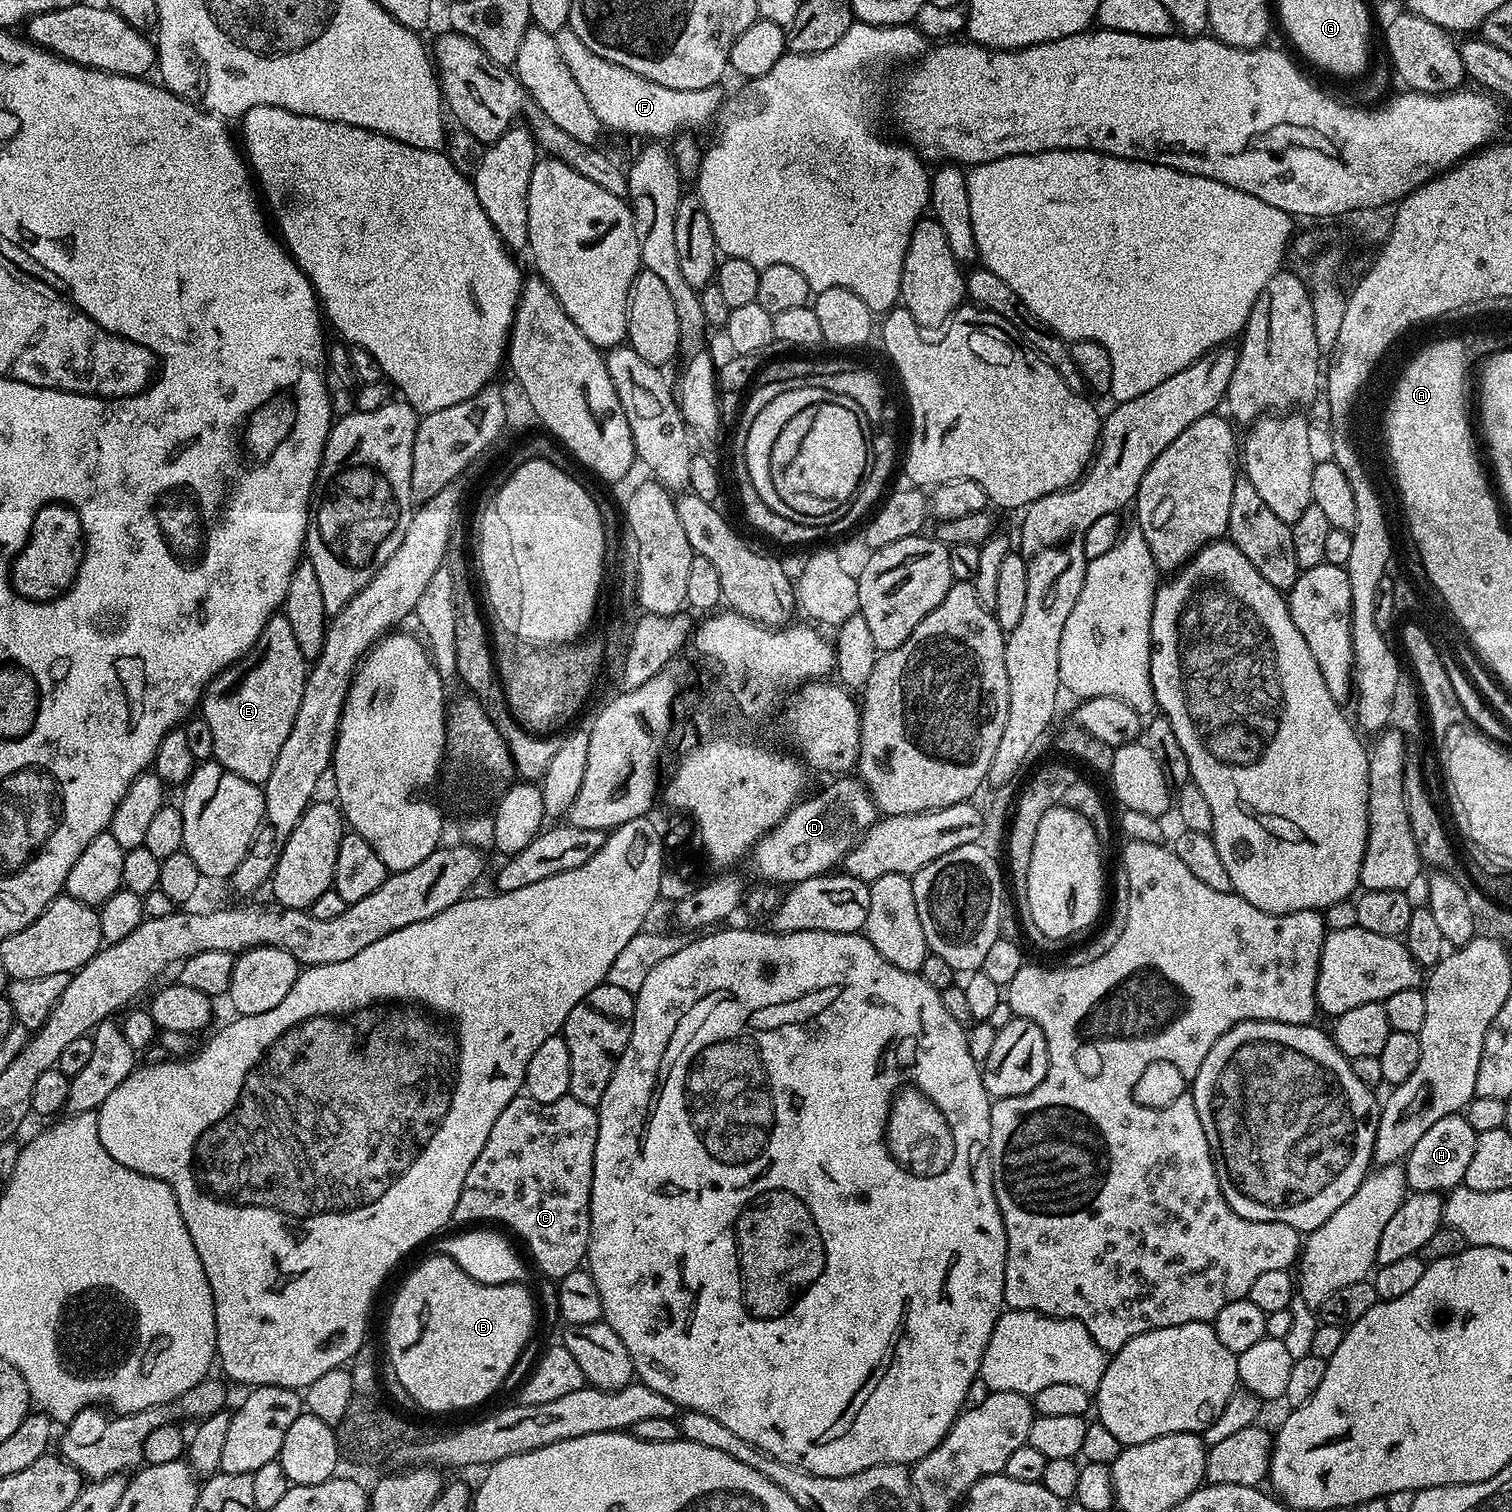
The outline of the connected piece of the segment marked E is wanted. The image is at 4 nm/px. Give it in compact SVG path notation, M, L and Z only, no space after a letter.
M273 614L264 623L255 644L235 664L225 668L215 680L210 681L200 697L198 712L206 726L210 726L210 752L216 763L238 774L238 778L246 778L246 782L251 784L262 786L266 778L270 778L270 770L274 770L274 758L278 758L278 750L290 732L294 714L298 712L308 669L306 658L292 637L288 619L282 614Z

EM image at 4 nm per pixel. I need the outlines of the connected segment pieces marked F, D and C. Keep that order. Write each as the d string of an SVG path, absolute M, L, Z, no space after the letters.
M569 27L555 33L555 37L562 62L566 62L570 74L574 74L578 90L582 90L586 102L590 102L590 110L598 114L605 129L629 132L632 136L648 136L644 138L675 137L685 129L700 127L716 111L721 111L724 92L720 84L706 86L702 90L670 90L670 86L658 86L658 82L650 82L650 78L627 72L622 66L594 54L594 50L590 50L586 42L582 42L582 38L578 38L578 34L574 34Z
M832 778L828 785L821 790L817 796L812 796L807 800L807 798L801 799L796 805L791 808L786 815L778 821L776 825L770 829L769 832L764 833L755 844L752 845L750 849L750 857L752 856L752 868L757 872L758 875L762 876L766 880L777 880L778 883L784 884L783 886L791 886L802 882L803 880L809 880L815 876L823 876L829 873L833 868L831 868L835 863L836 865L843 859L843 857L848 853L853 846L856 845L857 840L863 836L864 831L869 828L872 823L878 818L878 809L874 801L872 801L871 796L869 796L868 791L865 790L864 785L860 783L859 779L856 778Z
M526 1094L514 1097L502 1110L502 1114L498 1114L498 1122L494 1122L494 1127L490 1129L490 1138L486 1138L486 1146L482 1146L482 1154L474 1158L470 1174L466 1174L466 1178L462 1180L462 1194L458 1194L458 1206L454 1206L452 1224L505 1224L509 1233L517 1232L524 1239L533 1262L552 1279L552 1282L558 1282L566 1274L581 1267L588 1254L590 1238L592 1175L599 1117L599 1111L593 1105L578 1102L570 1095L558 1098L558 1102L545 1104Z

